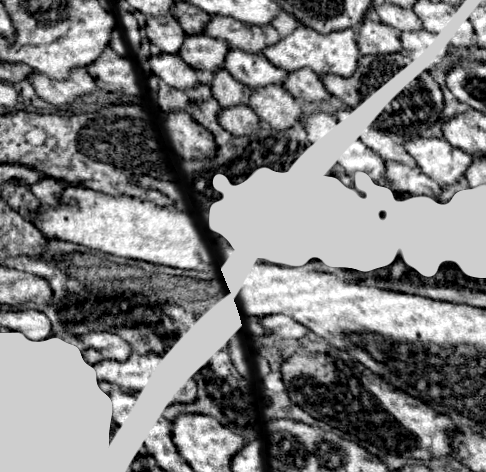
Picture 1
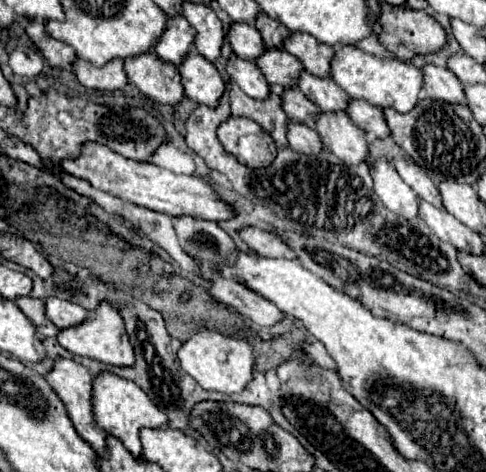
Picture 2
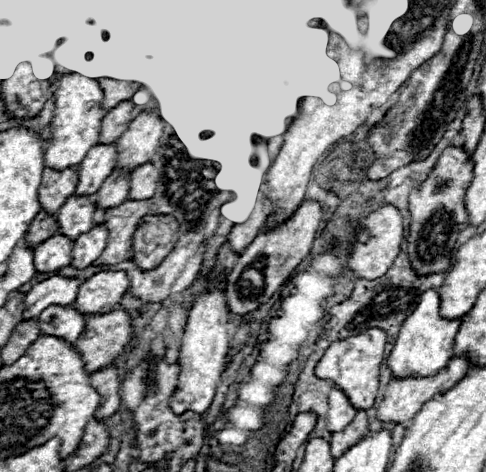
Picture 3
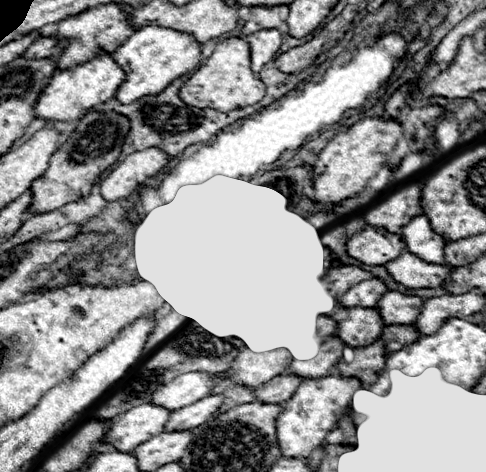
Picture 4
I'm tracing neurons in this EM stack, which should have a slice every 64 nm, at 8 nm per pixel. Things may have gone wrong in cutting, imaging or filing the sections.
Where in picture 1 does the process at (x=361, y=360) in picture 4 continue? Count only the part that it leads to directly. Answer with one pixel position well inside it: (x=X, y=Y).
(x=249, y=39)

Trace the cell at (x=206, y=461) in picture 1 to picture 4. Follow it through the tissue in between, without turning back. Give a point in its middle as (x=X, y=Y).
(x=150, y=58)

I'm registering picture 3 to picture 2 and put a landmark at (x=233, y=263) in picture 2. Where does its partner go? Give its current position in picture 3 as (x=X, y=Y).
(x=271, y=242)

